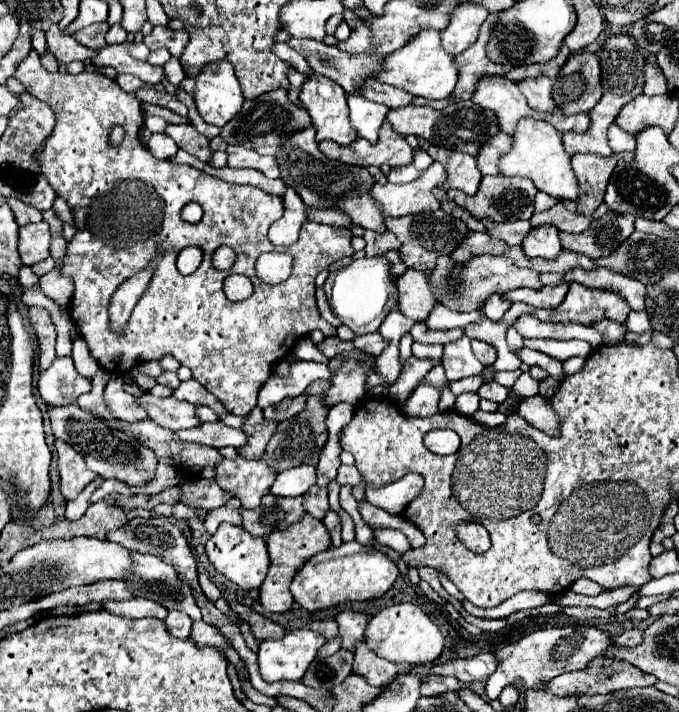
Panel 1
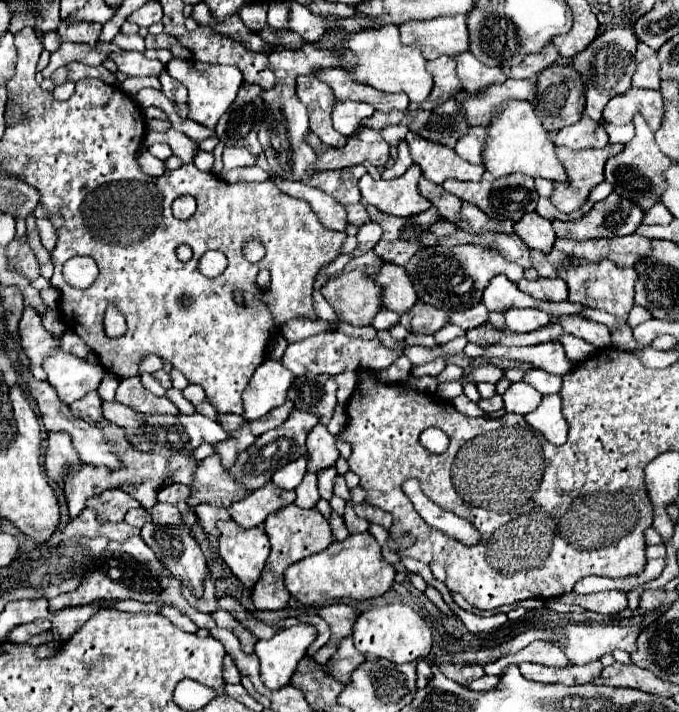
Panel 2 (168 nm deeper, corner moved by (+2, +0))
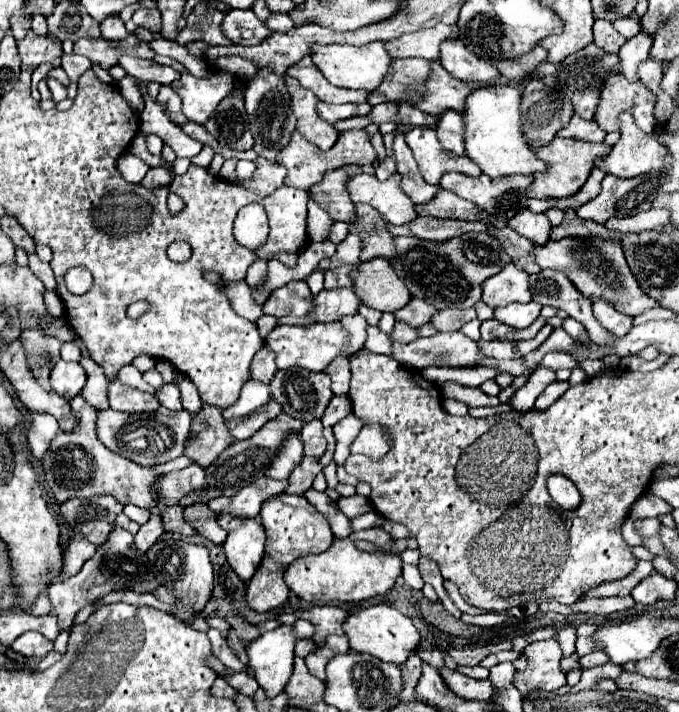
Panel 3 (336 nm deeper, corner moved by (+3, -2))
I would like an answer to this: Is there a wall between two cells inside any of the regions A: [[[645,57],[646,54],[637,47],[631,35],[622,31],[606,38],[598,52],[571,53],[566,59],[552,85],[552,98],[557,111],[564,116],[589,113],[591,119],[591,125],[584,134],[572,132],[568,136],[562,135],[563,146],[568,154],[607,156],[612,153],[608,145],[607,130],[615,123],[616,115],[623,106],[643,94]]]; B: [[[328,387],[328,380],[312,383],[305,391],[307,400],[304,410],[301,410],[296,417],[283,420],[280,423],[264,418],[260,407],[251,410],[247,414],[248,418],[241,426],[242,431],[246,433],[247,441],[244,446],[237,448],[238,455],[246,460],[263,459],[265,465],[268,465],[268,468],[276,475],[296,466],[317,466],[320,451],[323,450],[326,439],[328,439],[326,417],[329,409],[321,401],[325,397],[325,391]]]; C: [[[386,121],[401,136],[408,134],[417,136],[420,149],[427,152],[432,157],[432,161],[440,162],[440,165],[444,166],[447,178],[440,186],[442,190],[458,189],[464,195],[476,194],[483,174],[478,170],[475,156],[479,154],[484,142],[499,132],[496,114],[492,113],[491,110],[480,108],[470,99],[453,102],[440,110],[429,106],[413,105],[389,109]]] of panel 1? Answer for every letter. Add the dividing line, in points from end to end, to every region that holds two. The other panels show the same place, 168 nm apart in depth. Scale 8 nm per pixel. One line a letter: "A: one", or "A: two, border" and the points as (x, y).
A: two, border (595, 53), (599, 62), (601, 95), (589, 110), (589, 113)
B: two, border (277, 423), (275, 431), (261, 454), (261, 458)
C: two, border (418, 137), (423, 137), (434, 145), (456, 149), (474, 156)

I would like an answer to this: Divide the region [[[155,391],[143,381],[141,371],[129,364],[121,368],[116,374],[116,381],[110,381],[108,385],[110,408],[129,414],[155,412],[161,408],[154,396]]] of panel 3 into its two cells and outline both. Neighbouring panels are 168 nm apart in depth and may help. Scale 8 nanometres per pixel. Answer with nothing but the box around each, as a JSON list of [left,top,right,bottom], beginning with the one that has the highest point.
[[116,364,156,394],[107,381,161,414]]

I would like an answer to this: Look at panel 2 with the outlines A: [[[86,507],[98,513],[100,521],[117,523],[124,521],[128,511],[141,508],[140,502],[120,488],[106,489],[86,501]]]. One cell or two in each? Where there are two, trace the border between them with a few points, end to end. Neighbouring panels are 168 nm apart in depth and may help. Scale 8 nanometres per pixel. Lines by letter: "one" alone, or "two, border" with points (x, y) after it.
A: one

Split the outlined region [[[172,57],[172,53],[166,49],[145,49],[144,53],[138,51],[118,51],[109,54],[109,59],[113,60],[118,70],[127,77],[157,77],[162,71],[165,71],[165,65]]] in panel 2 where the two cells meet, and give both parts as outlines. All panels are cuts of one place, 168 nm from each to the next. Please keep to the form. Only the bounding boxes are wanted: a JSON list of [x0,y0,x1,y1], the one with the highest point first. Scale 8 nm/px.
[[144,49,173,65],[109,51,165,77]]

